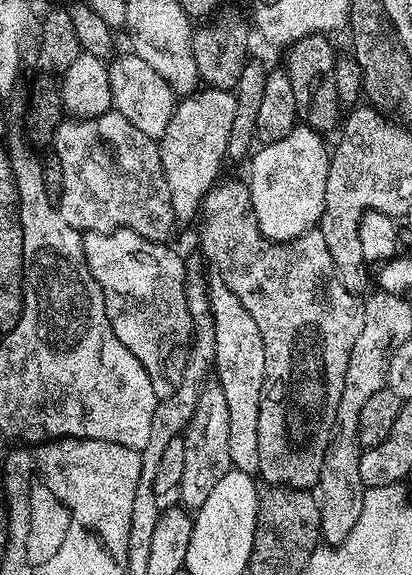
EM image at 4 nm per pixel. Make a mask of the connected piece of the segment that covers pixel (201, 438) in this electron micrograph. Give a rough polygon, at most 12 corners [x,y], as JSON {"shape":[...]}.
{"shape":[[218,385],[200,387],[182,436],[179,502],[192,513],[233,470],[230,413]]}

